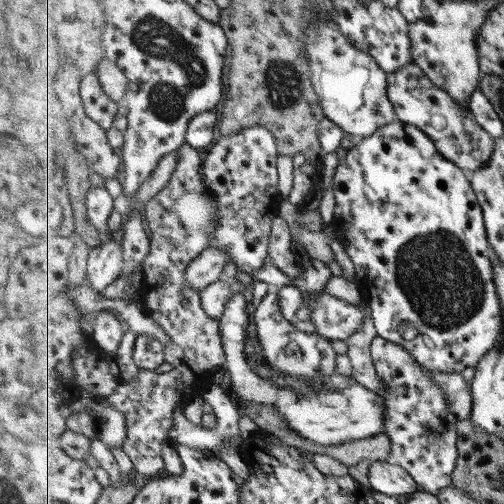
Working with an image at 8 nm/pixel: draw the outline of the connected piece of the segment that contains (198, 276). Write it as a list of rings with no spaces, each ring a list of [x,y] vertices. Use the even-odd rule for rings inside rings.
[[[208,246],[201,254],[192,260],[186,268],[184,279],[187,286],[203,290],[210,284],[223,278],[223,268],[231,263],[230,256],[226,250]]]

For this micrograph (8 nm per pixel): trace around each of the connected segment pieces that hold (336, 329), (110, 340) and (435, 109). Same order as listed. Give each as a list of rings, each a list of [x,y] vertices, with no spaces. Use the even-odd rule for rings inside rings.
[[[325,292],[314,301],[305,295],[304,306],[308,304],[312,304],[310,320],[316,332],[330,341],[346,341],[364,327],[364,318],[370,315],[370,306],[365,300],[355,304]]]
[[[99,310],[94,319],[96,323],[93,326],[94,332],[91,337],[94,339],[96,346],[105,354],[115,353],[125,334],[123,322],[115,314],[103,310]]]
[[[409,63],[388,76],[388,95],[396,108],[398,120],[420,128],[430,136],[443,157],[453,161],[459,168],[480,170],[491,161],[495,153],[496,139],[493,138],[475,119],[471,112],[462,107],[445,89],[439,88],[417,63]]]

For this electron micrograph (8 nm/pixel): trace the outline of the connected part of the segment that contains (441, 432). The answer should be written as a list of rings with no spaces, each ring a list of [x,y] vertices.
[[[377,335],[372,341],[372,357],[377,375],[384,385],[381,393],[381,398],[386,404],[383,433],[389,435],[392,440],[392,453],[387,461],[402,466],[416,480],[421,489],[438,496],[442,489],[451,486],[457,459],[460,457],[460,448],[458,447],[460,437],[457,433],[459,417],[449,406],[443,389],[433,381],[431,370],[426,370],[419,365],[406,348]]]

